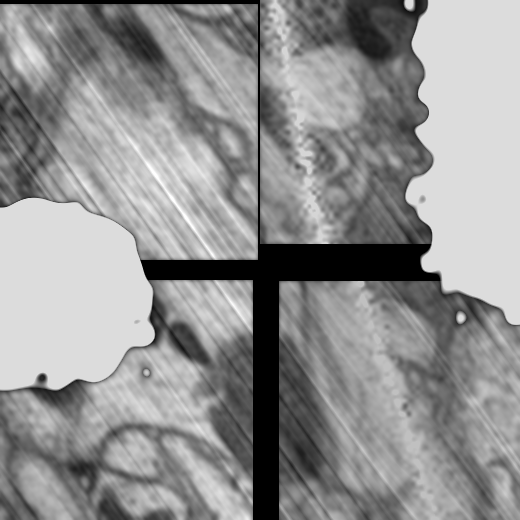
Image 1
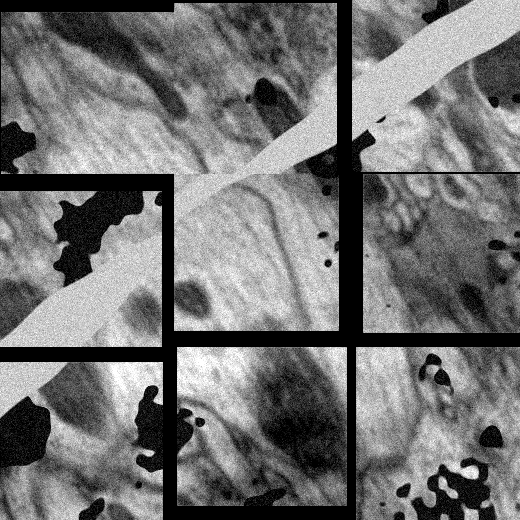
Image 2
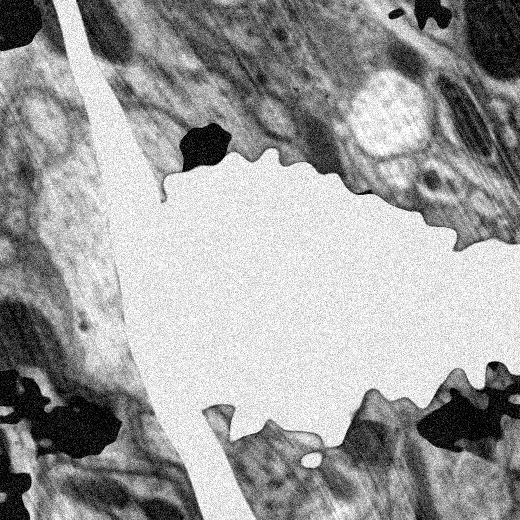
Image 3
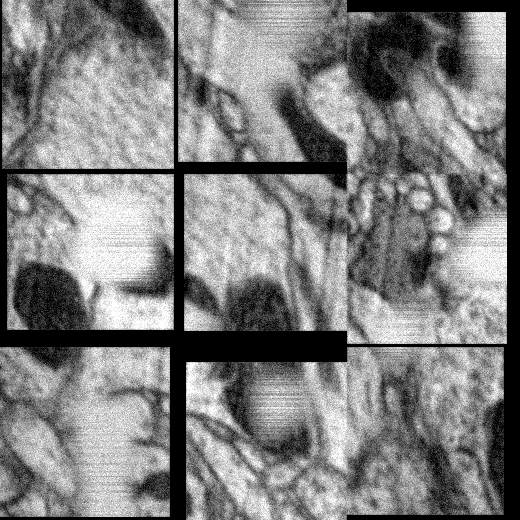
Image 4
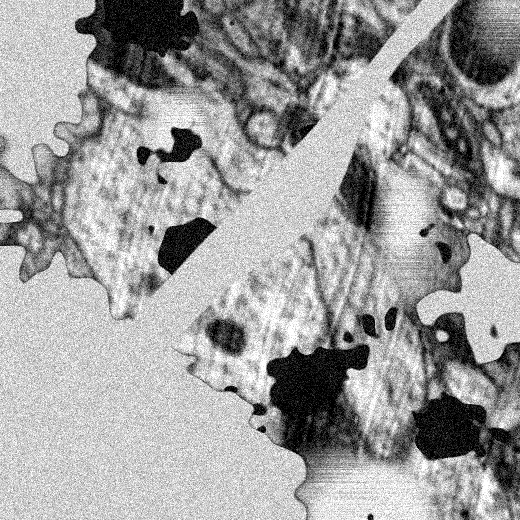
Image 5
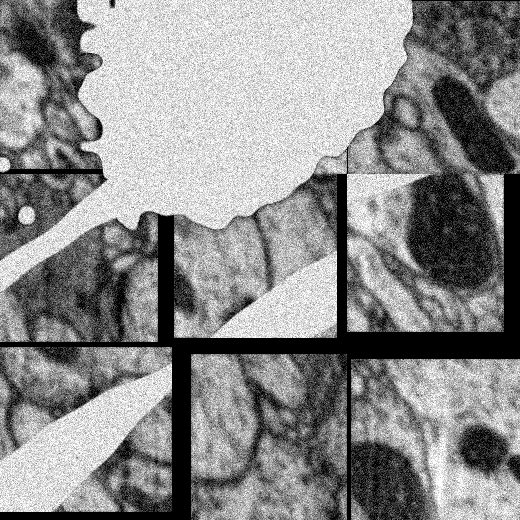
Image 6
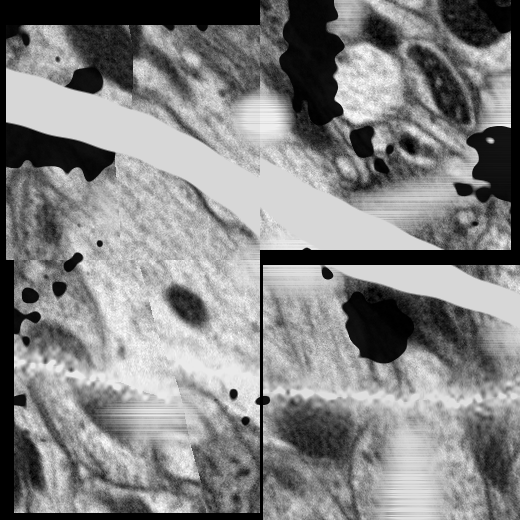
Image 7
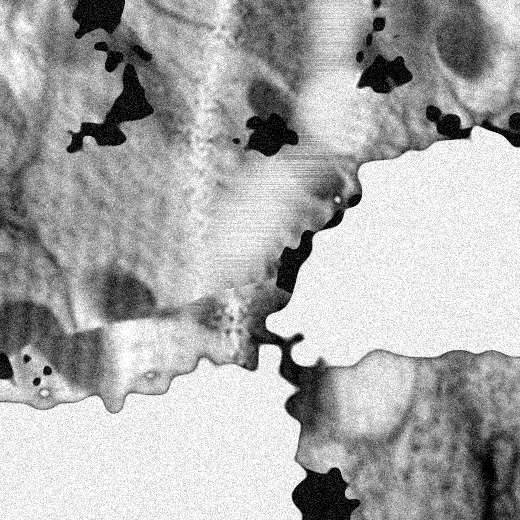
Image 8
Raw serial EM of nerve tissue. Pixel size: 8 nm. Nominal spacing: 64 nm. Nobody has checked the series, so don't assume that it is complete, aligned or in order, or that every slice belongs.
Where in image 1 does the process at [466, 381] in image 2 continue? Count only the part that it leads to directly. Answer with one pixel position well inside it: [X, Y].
[416, 337]

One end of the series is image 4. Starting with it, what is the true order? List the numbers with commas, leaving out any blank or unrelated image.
4, 1, 8, 6, 2, 5, 7, 3

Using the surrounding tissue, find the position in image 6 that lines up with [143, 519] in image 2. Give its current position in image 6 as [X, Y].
[153, 496]

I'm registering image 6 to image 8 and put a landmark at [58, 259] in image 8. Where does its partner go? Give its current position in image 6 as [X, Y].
[409, 402]

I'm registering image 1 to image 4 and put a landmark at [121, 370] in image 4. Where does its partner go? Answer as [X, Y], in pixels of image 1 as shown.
[121, 406]

